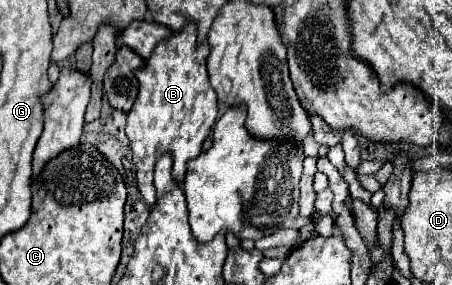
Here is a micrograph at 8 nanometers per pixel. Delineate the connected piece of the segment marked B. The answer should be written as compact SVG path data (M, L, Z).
M186 25L180 33L162 41L146 67L136 71L140 81L138 97L128 111L126 135L130 139L130 149L134 153L136 181L144 203L152 209L156 203L156 189L152 183L152 173L156 161L164 155L172 155L172 177L176 183L184 181L186 163L202 153L202 143L212 133L218 117L216 93L208 81L206 57L210 47L196 43L196 25Z

